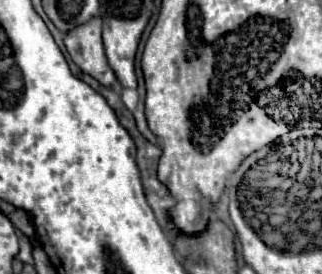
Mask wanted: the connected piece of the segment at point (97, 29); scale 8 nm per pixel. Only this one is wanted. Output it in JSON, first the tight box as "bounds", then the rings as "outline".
{"bounds":[64,16,116,86],"outline":[[[96,16],[94,20],[86,22],[86,26],[78,26],[64,36],[66,50],[72,62],[84,72],[98,80],[102,86],[114,86],[116,76],[106,62],[104,46],[102,46],[102,20]]]}

